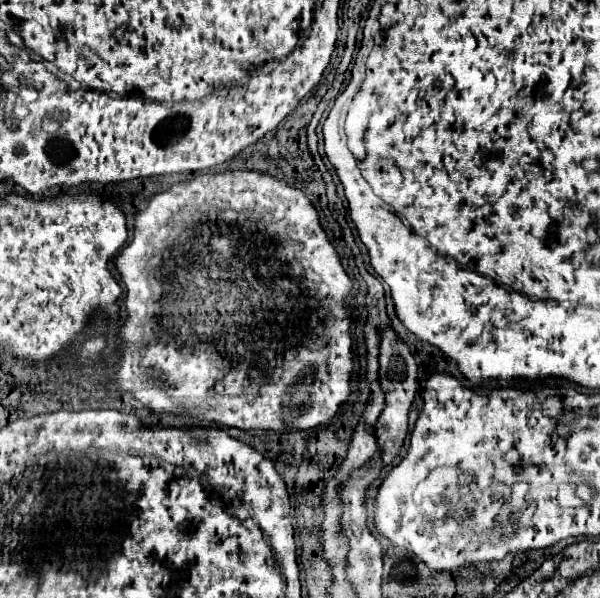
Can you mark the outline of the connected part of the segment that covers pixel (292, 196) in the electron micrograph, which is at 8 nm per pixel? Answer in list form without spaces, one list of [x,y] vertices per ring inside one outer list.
[[[224,171],[224,173],[202,173],[190,181],[172,185],[168,191],[154,193],[148,199],[146,209],[134,215],[134,237],[132,241],[112,259],[120,283],[126,289],[126,321],[120,329],[122,349],[118,351],[118,371],[112,375],[108,389],[132,393],[148,411],[156,413],[160,419],[164,415],[184,415],[184,413],[204,413],[208,409],[208,421],[202,425],[220,425],[236,429],[256,429],[256,431],[306,431],[314,427],[326,427],[342,403],[348,401],[352,393],[350,377],[354,369],[352,361],[352,337],[350,323],[352,315],[344,299],[352,289],[352,281],[342,269],[340,257],[332,247],[328,235],[324,233],[318,211],[312,201],[296,187],[258,171]]]

